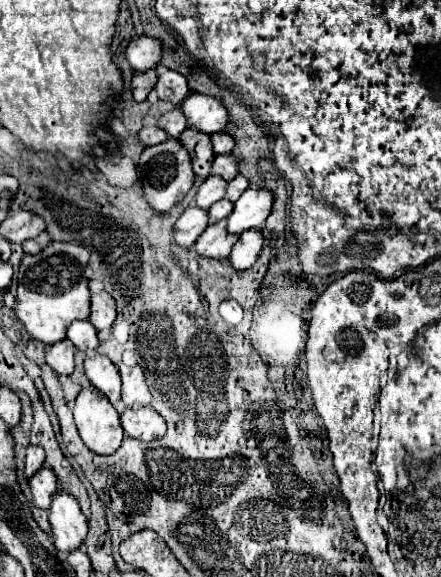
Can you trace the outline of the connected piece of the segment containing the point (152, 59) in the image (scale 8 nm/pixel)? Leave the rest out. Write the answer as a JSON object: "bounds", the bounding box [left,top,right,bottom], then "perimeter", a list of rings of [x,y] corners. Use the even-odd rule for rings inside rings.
{"bounds":[125,36,161,72],"perimeter":[[[141,36],[129,42],[125,56],[135,72],[145,72],[161,60],[161,42],[149,36]]]}

